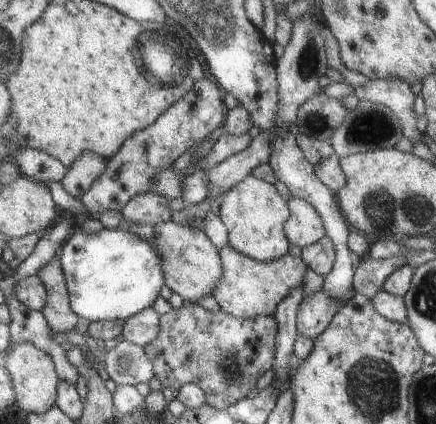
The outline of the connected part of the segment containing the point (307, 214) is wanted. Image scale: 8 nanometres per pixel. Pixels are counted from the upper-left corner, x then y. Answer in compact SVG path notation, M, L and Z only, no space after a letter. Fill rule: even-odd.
M292 196L290 199L291 219L286 221L285 232L291 245L309 247L326 235L322 215L309 201Z

